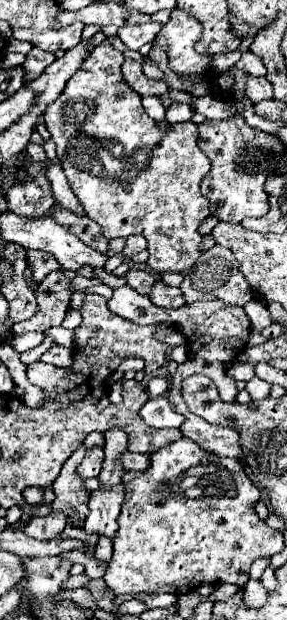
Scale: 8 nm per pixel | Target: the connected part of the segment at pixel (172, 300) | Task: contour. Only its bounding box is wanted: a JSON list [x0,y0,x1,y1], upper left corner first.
[151,281,185,309]

